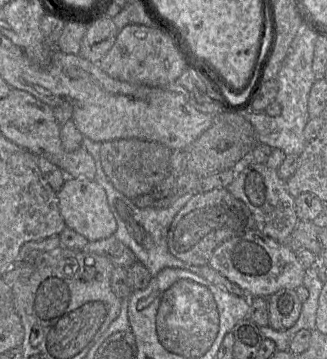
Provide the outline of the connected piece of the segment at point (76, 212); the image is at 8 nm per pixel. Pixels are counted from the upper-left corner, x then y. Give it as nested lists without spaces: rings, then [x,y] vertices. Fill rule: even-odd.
[[[66,178],[57,192],[57,198],[58,208],[66,227],[84,236],[89,242],[115,234],[117,222],[109,207],[106,192],[94,179]]]

